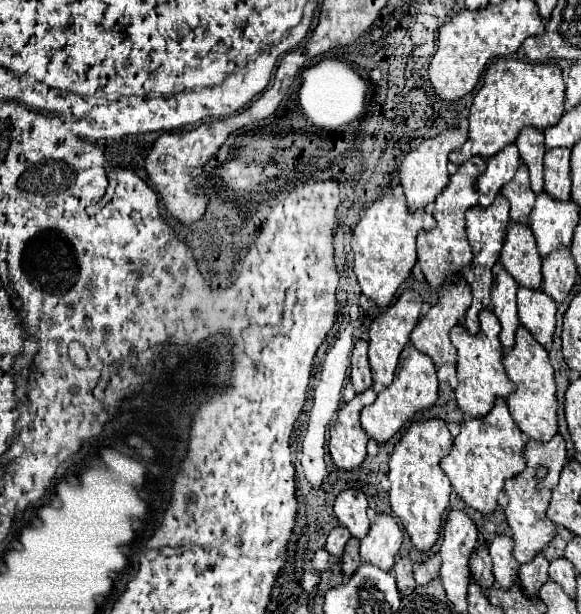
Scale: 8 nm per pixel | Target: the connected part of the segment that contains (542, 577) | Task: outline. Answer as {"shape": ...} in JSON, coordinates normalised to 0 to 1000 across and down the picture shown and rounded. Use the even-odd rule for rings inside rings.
{"shape":[[[924,902],[914,915],[897,919],[893,945],[897,945],[897,954],[900,954],[904,967],[914,971],[914,967],[928,964],[928,958],[945,945],[941,925],[945,925],[945,915],[931,902]]]}

